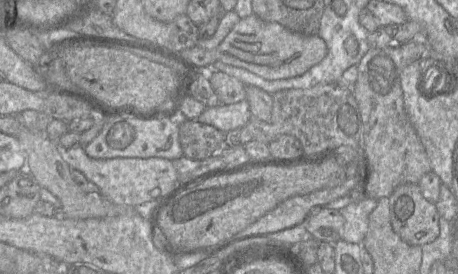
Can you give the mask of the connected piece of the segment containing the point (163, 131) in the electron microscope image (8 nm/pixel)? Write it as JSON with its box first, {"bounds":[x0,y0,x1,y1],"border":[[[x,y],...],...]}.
{"bounds":[83,116,184,161],"border":[[[115,116],[107,119],[99,134],[83,148],[94,159],[159,157],[173,161],[184,156],[179,142],[179,116],[149,120]]]}

